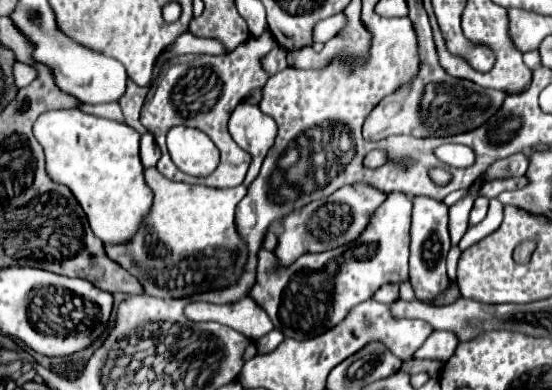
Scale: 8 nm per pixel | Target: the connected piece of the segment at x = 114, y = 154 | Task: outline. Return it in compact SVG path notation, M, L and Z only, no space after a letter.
M49 110L33 124L33 134L45 150L53 182L73 190L87 214L91 230L105 244L129 242L149 214L153 192L147 188L139 160L139 134L127 126L81 110Z

